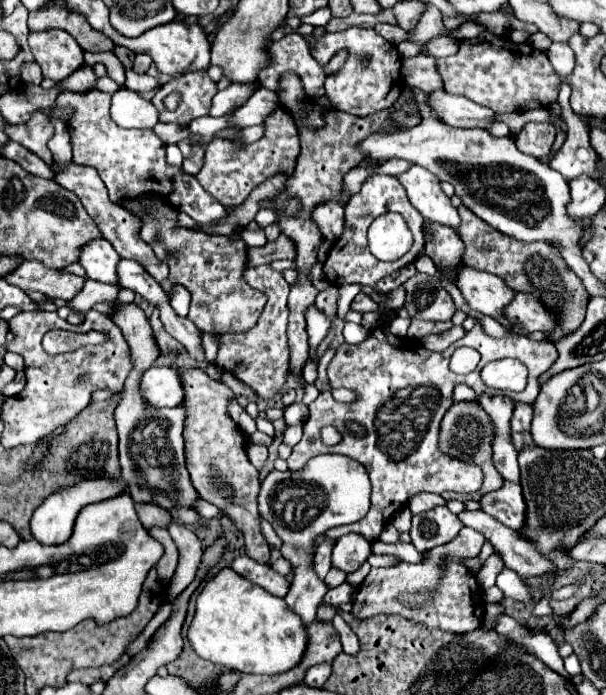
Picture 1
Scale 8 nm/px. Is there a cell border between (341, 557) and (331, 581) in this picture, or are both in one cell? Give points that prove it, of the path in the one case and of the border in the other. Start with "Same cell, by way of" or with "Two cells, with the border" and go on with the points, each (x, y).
Two cells, with the border (331, 567), (337, 568), (338, 570), (345, 572), (347, 575)

